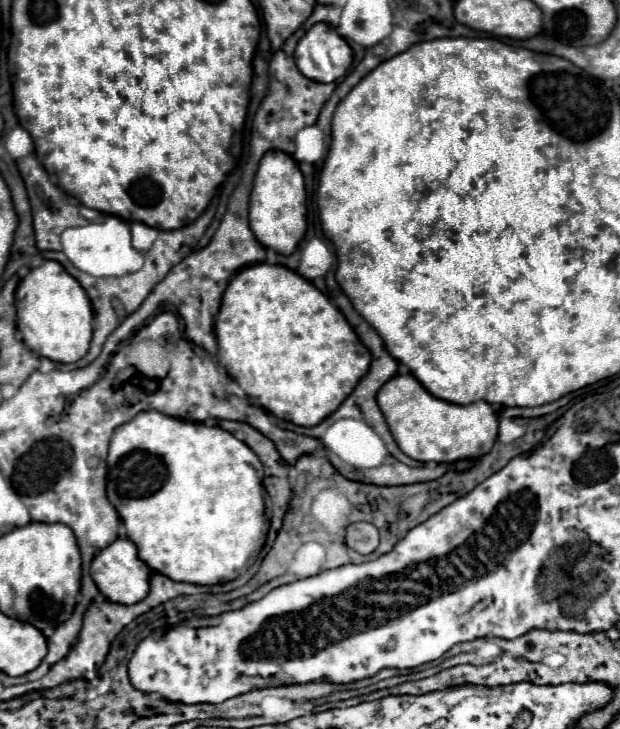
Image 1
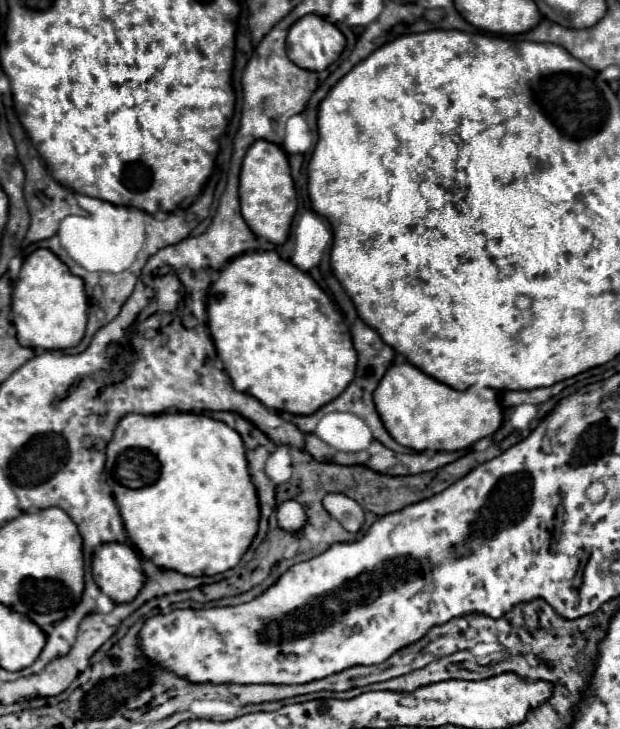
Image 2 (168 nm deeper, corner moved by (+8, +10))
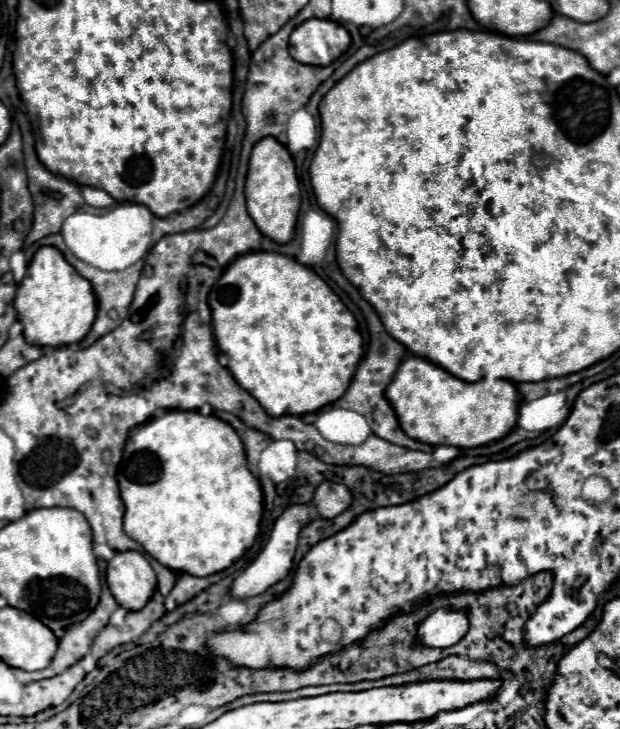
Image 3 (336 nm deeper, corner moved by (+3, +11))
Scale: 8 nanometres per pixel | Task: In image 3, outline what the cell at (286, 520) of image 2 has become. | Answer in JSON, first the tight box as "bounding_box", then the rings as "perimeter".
{"bounding_box":[230,504,312,598],"perimeter":[[[290,504],[284,508],[284,512],[276,520],[272,536],[270,536],[268,544],[264,546],[264,550],[260,552],[260,556],[234,580],[232,590],[230,590],[232,596],[250,598],[250,596],[262,594],[264,590],[268,590],[272,584],[276,584],[278,580],[282,580],[290,572],[292,562],[294,562],[294,552],[298,546],[298,532],[302,532],[302,524],[306,524],[306,520],[312,520],[308,504]]]}

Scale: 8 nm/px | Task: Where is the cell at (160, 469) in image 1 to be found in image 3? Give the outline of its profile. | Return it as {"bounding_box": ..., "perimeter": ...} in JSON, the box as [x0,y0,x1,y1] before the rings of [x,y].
{"bounding_box":[118,410,263,576],"perimeter":[[[170,410],[164,412],[162,416],[156,416],[144,424],[134,426],[128,432],[128,440],[124,446],[124,454],[122,454],[122,470],[118,474],[118,484],[120,484],[120,496],[124,500],[126,506],[126,514],[124,514],[124,532],[136,540],[152,558],[156,558],[162,566],[174,570],[174,572],[186,572],[192,576],[210,576],[216,572],[222,572],[226,568],[230,568],[256,540],[260,532],[260,523],[263,515],[263,493],[260,488],[258,478],[246,468],[246,452],[242,448],[242,440],[240,436],[234,432],[234,428],[216,418],[216,416],[202,416],[200,412],[184,412],[184,410]]]}

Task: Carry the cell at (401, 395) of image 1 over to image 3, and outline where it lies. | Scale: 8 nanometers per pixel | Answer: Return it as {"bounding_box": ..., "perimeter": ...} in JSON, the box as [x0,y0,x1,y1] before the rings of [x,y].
{"bounding_box":[386,356,518,448],"perimeter":[[[410,356],[398,366],[398,372],[394,374],[390,388],[386,388],[386,400],[390,400],[390,406],[394,408],[400,428],[406,432],[406,436],[430,446],[446,444],[456,448],[476,448],[504,438],[516,426],[516,418],[518,418],[518,392],[512,382],[480,380],[468,384],[420,356]]]}

